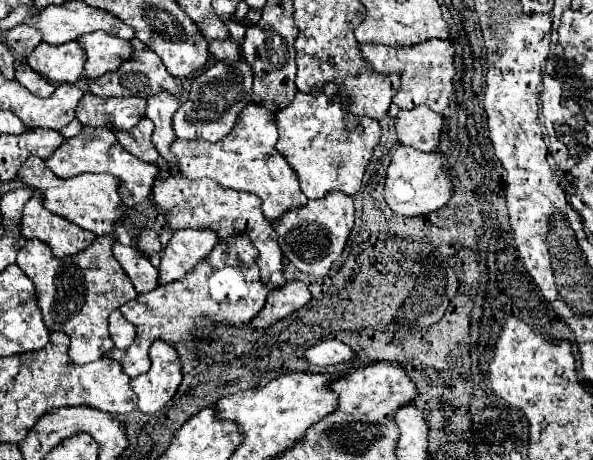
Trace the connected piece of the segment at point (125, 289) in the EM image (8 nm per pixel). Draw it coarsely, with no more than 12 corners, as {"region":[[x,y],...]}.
{"region":[[112,237],[54,257],[28,239],[16,263],[74,363],[112,349],[108,315],[138,295]]}

